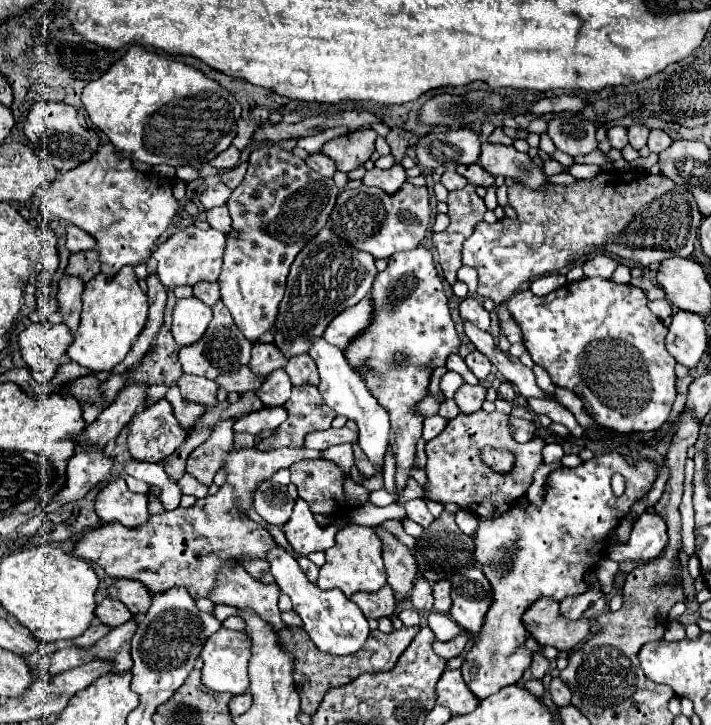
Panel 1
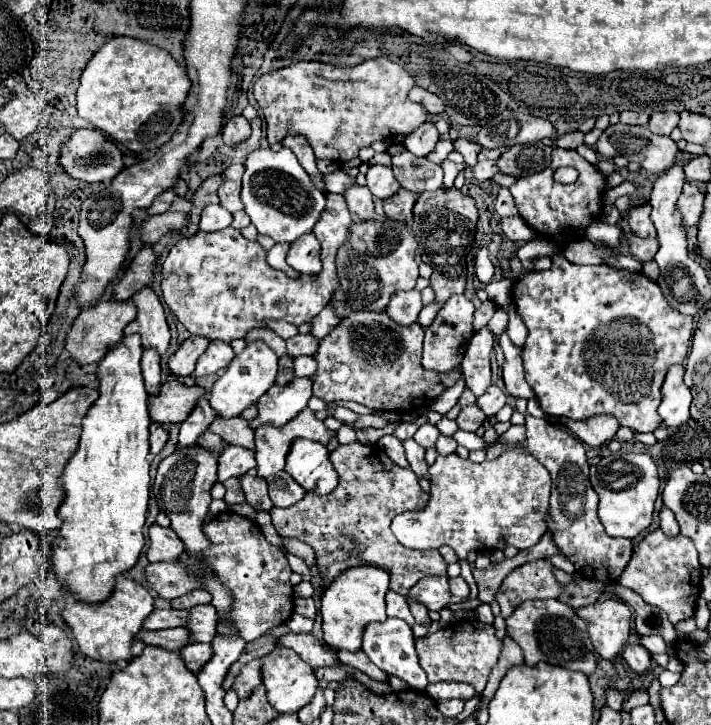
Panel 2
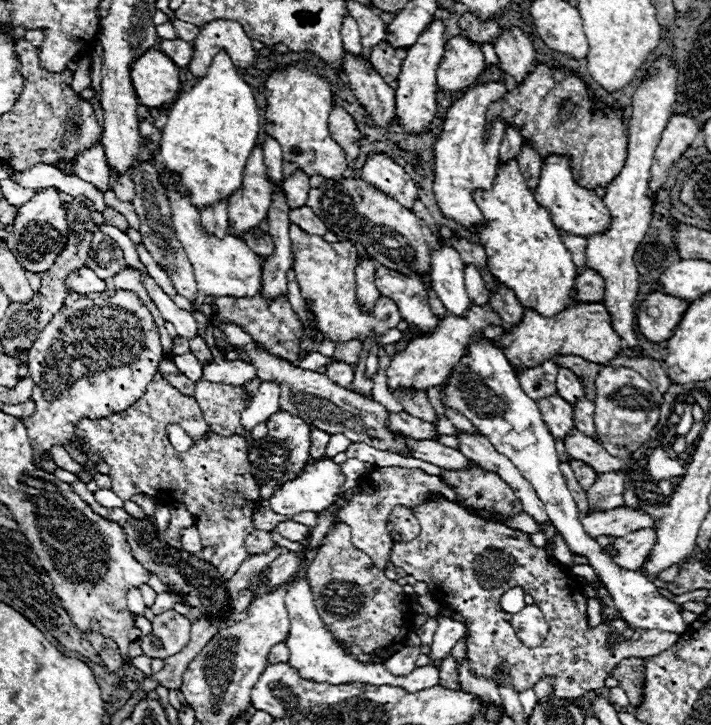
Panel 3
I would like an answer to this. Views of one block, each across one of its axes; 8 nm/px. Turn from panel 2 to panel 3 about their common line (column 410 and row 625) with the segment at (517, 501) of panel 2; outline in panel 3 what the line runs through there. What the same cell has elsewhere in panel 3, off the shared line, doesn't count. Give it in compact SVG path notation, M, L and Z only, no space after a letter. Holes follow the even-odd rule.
M532 604L514 614L514 630L522 644L528 644L528 648L536 648L544 642L548 624L544 620L544 614Z

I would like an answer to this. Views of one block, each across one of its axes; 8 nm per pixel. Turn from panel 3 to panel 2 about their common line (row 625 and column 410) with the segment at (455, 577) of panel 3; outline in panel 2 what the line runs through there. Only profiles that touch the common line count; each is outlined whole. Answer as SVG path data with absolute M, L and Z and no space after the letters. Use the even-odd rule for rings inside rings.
M340 444L330 462L338 470L340 484L328 496L316 496L308 492L304 500L288 508L272 508L272 524L282 538L296 538L316 550L320 578L330 586L338 574L352 566L378 566L390 574L390 590L402 594L418 624L430 622L428 608L408 598L408 590L424 576L444 576L446 562L442 554L432 550L404 548L390 530L390 522L396 514L406 510L418 510L426 504L428 494L420 488L418 476L410 468L400 468L392 462L378 444Z

